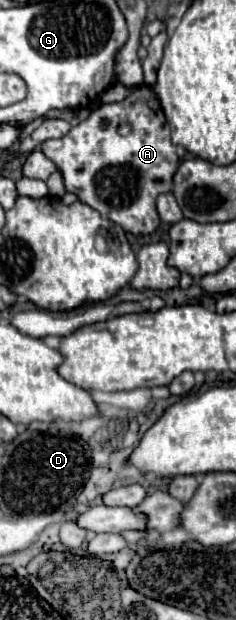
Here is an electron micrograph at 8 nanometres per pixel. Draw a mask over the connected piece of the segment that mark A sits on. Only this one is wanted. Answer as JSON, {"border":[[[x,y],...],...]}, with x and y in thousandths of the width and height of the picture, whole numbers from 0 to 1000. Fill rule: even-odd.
{"border":[[[593,135],[559,142],[559,152],[500,168],[432,168],[415,171],[373,194],[314,203],[271,223],[195,226],[169,242],[203,258],[220,258],[246,277],[271,287],[280,310],[331,316],[339,326],[424,342],[432,352],[492,358],[525,374],[551,377],[644,377],[678,365],[678,352],[661,342],[661,316],[729,306],[729,281],[754,271],[763,252],[754,235],[720,229],[720,203],[695,190],[686,171],[636,139]],[[517,197],[551,197],[559,213],[542,219],[508,219],[500,203]]]}

